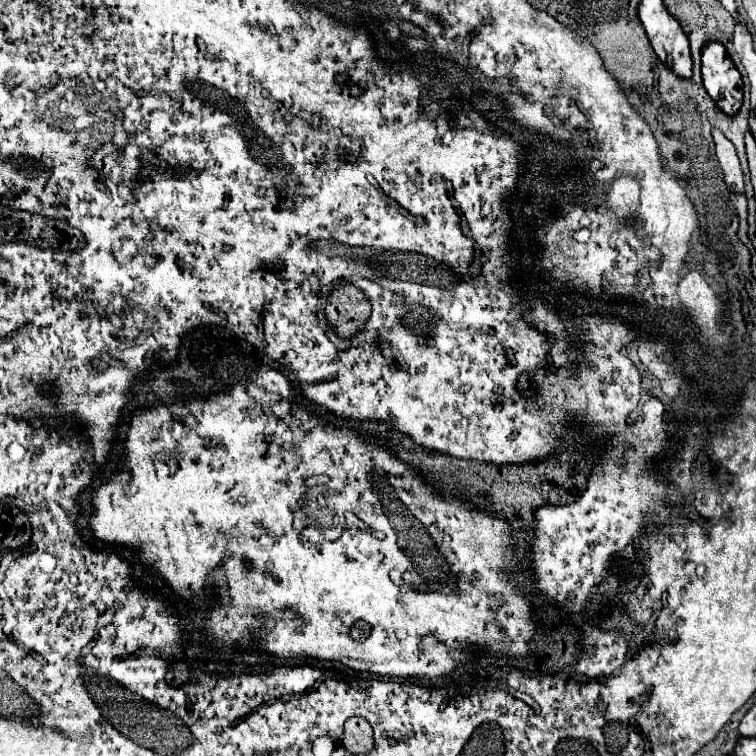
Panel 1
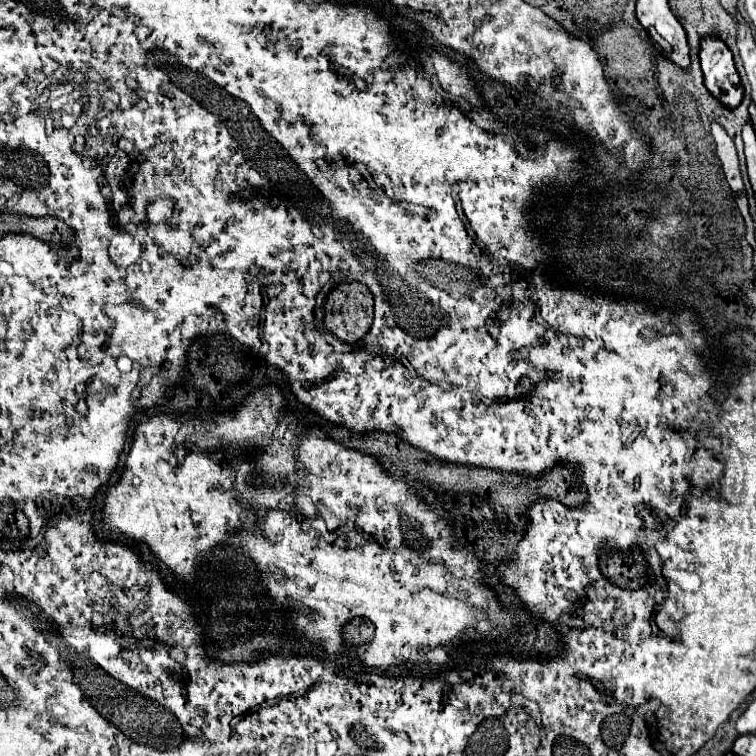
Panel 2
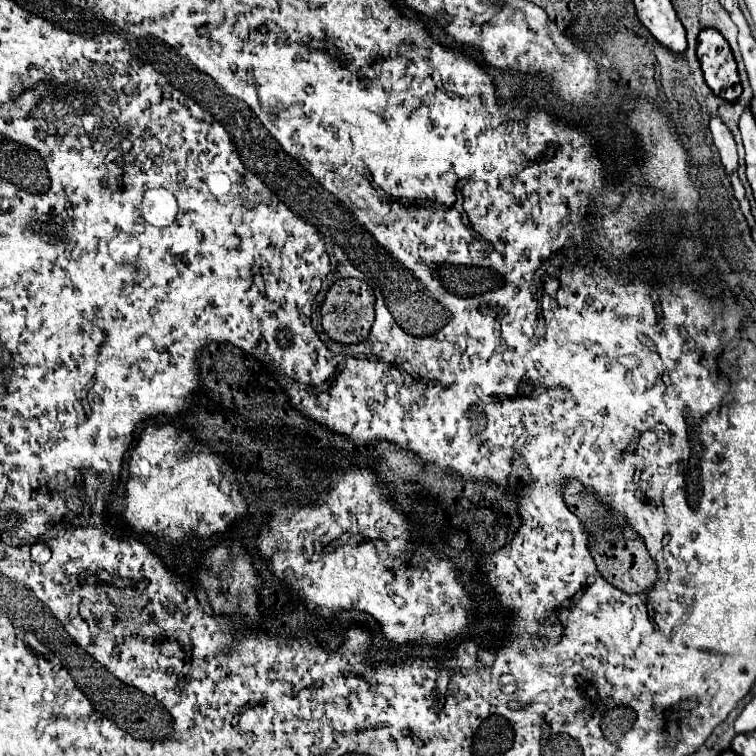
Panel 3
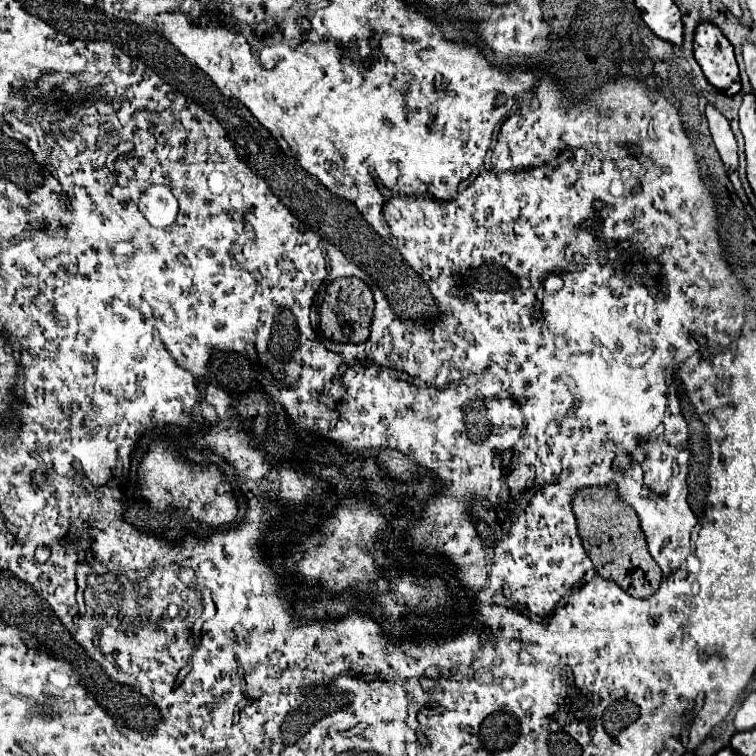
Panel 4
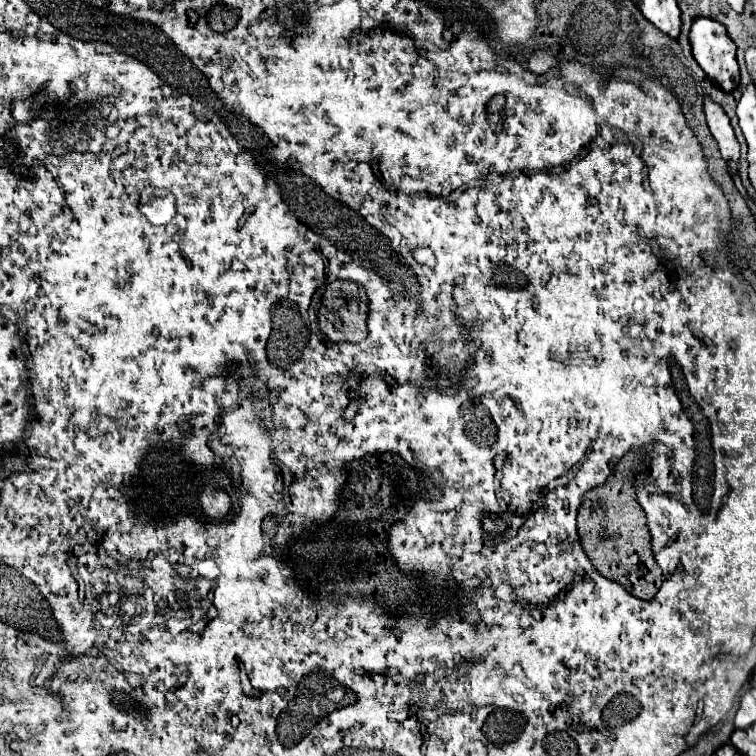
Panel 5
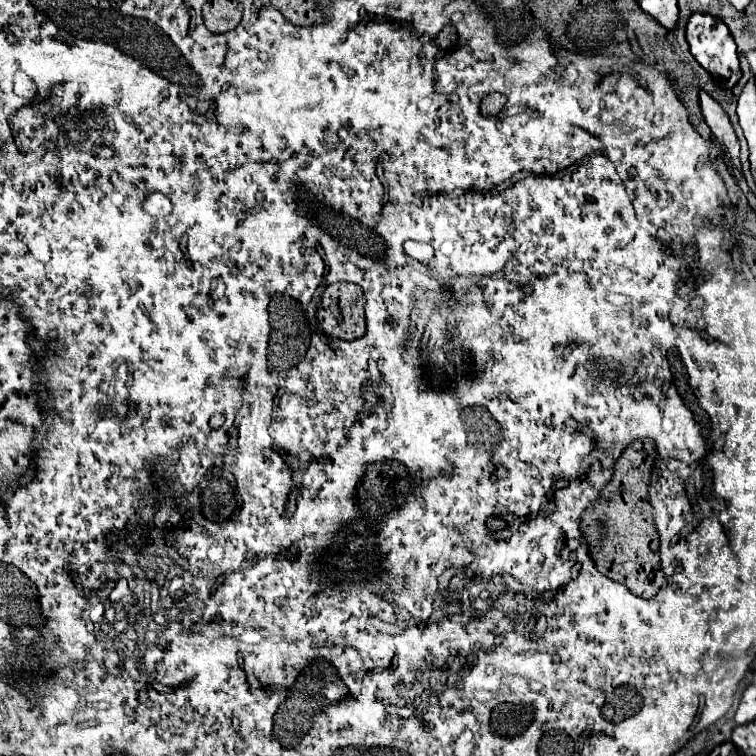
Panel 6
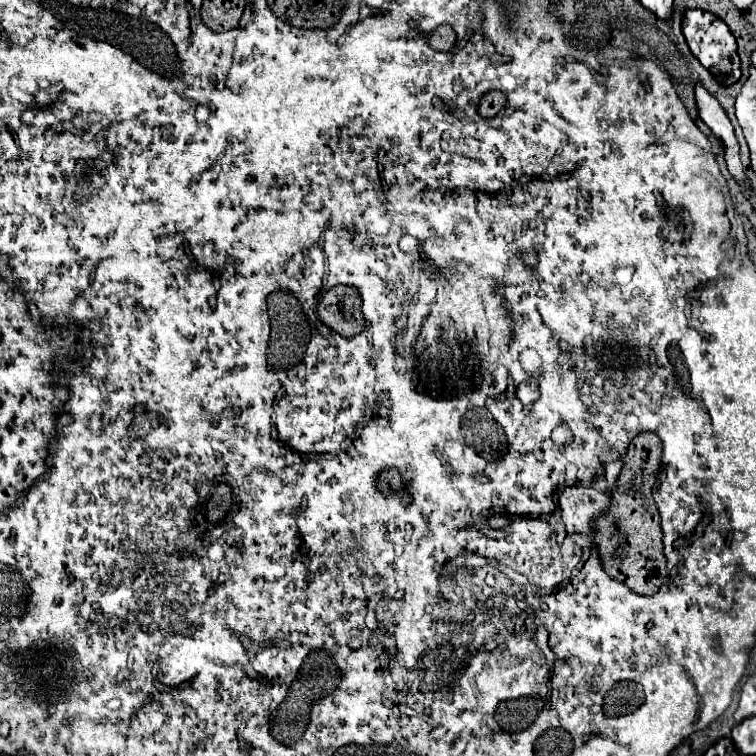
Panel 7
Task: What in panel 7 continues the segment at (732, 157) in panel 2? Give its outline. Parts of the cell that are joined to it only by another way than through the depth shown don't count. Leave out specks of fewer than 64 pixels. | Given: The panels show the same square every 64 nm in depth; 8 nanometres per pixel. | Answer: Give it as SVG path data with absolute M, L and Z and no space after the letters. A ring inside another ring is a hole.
M696 86L696 106L700 120L712 130L716 138L722 140L726 152L738 152L738 140L734 136L732 124L724 112L724 108L718 104L718 100L702 86Z

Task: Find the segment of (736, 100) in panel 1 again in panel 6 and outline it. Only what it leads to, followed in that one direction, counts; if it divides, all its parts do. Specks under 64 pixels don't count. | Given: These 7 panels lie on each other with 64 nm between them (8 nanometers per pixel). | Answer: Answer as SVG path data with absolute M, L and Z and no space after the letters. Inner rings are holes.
M694 12L686 24L686 40L690 44L692 56L700 62L700 66L708 70L712 76L716 76L720 82L724 82L726 88L732 88L740 80L742 72L740 72L740 62L736 54L736 42L722 20L716 20L714 16L708 16L708 14Z

